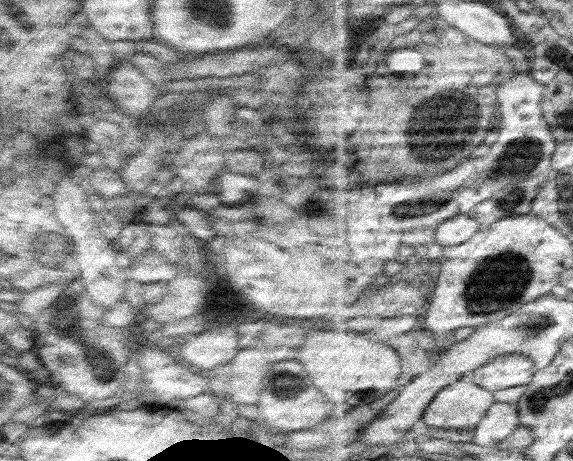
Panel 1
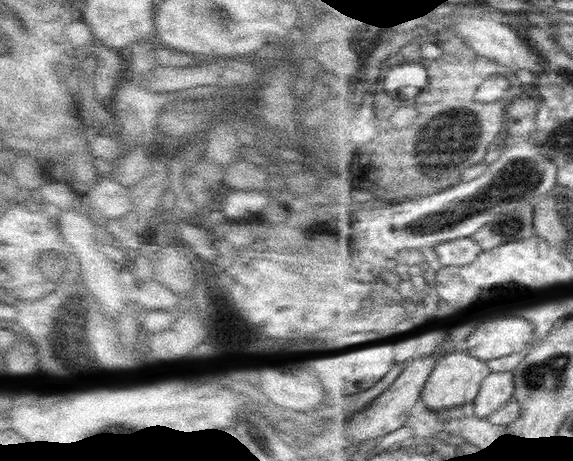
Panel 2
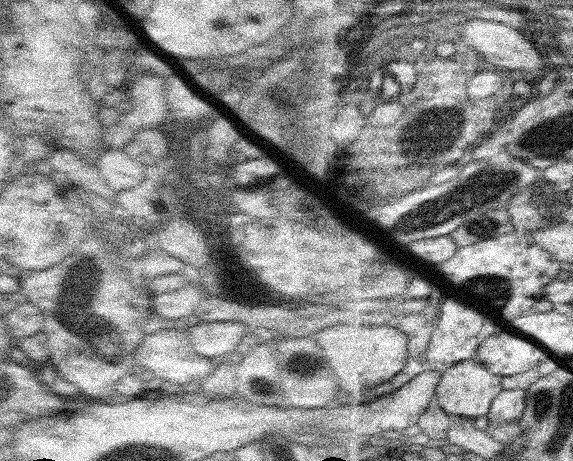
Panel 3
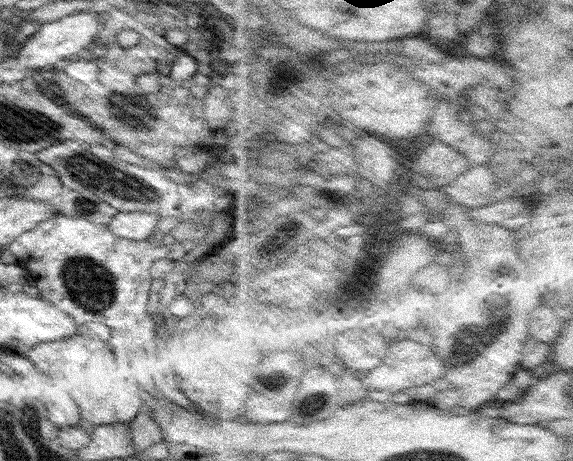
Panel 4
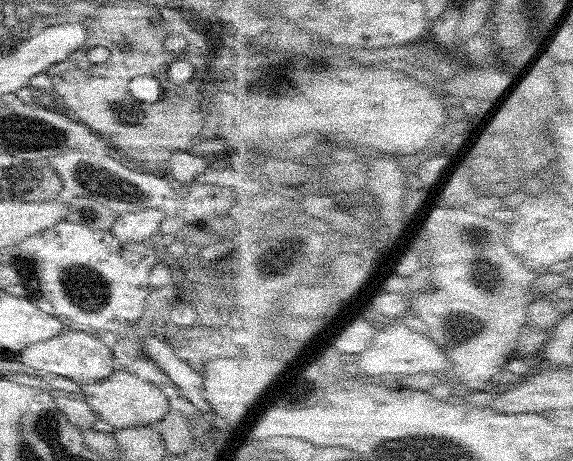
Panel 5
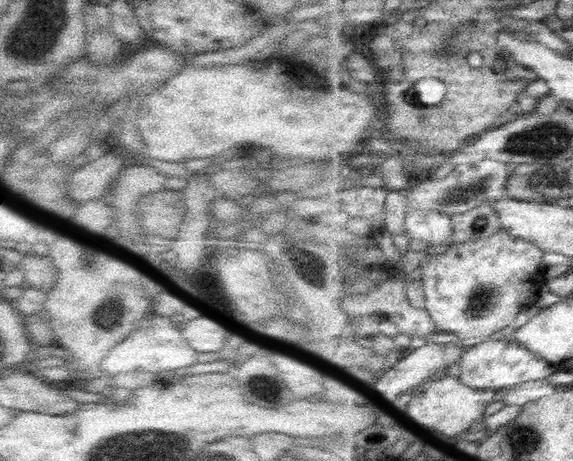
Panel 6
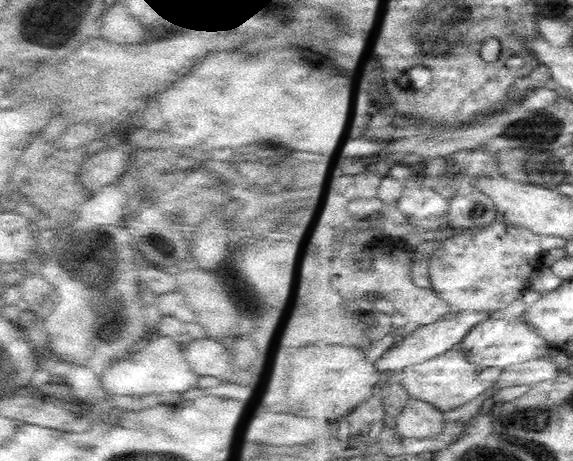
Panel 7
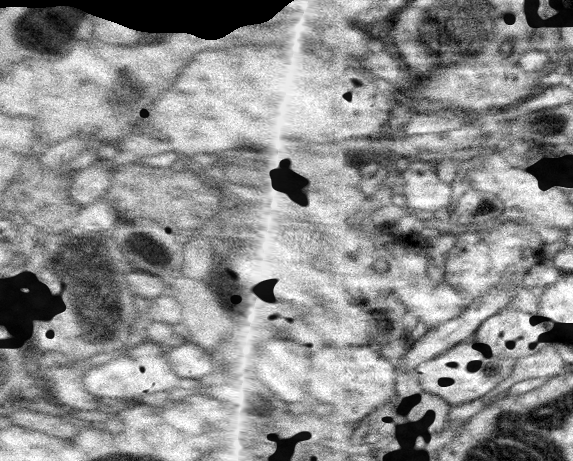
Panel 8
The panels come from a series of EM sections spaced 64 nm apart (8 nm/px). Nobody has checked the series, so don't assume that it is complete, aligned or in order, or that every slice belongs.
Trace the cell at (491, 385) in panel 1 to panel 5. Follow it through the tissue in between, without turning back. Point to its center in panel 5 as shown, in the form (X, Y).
(78, 357)

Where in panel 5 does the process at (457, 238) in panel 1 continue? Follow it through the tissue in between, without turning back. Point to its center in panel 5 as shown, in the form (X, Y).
(136, 227)

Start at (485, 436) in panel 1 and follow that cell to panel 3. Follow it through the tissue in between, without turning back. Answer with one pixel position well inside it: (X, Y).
(510, 405)

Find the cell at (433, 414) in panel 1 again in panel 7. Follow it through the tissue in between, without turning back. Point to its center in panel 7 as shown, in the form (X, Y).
(449, 381)

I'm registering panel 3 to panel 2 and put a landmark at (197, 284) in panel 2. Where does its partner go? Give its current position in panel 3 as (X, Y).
(204, 247)

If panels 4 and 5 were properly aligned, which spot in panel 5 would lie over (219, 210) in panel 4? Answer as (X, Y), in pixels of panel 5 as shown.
(220, 217)

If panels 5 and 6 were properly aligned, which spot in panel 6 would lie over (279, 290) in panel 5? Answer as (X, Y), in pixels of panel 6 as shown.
(303, 293)

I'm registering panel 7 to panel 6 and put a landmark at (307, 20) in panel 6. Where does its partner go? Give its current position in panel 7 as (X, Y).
(327, 17)

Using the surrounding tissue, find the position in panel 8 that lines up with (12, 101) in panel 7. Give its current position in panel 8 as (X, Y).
(8, 107)

